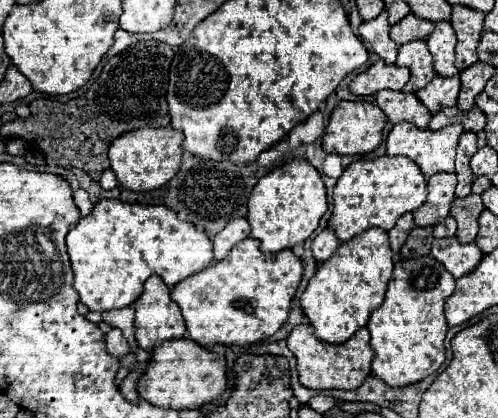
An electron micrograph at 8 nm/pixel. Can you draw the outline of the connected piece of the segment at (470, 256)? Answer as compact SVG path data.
M454 236L452 238L440 238L440 240L434 240L432 244L432 256L444 264L444 268L454 276L454 278L460 278L468 272L472 272L480 258L482 258L482 252L480 248L470 242L470 244L460 244Z

